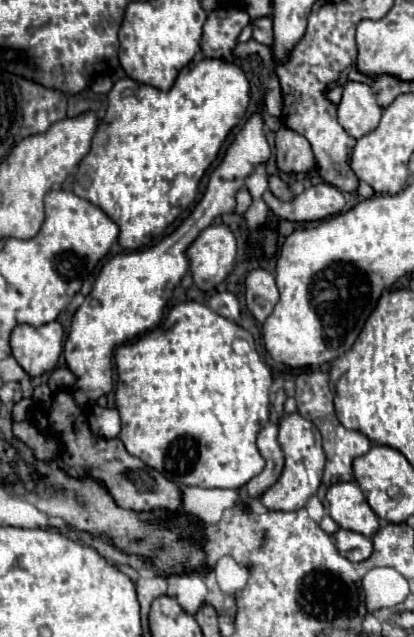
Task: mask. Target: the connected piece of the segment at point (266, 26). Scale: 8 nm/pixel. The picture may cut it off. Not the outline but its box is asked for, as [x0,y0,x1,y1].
[252,18,274,46]

